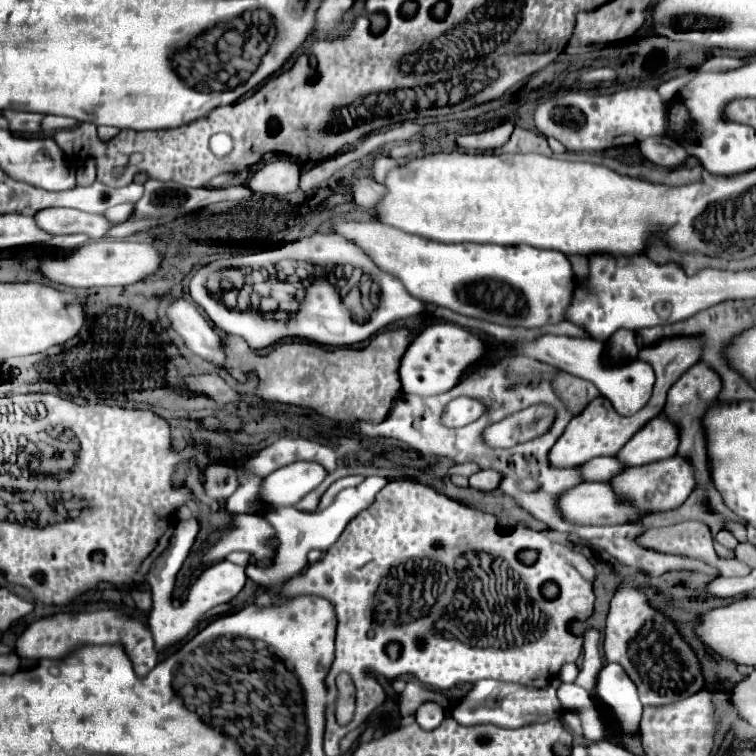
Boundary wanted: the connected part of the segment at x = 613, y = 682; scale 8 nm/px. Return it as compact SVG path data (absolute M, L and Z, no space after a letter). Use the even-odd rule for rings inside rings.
M607 663L601 669L597 679L597 699L605 703L617 719L623 733L621 745L631 753L643 755L641 743L637 739L643 705L639 701L635 683L629 679L629 675L625 675L625 669L621 665Z

